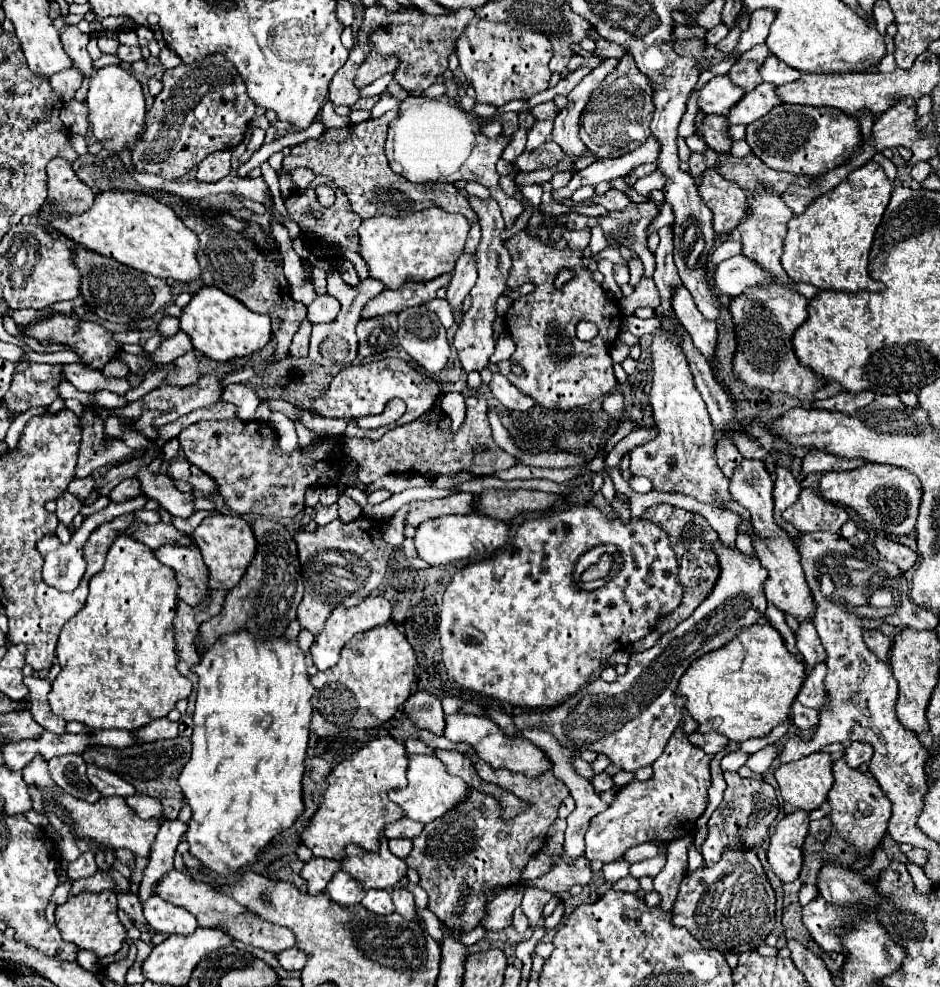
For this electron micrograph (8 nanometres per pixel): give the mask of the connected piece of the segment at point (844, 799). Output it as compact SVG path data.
M844 756L834 760L832 774L834 774L834 788L828 794L830 822L838 832L838 836L858 850L858 858L864 858L864 854L872 854L882 844L888 820L892 816L892 802L872 776L866 776L850 768Z

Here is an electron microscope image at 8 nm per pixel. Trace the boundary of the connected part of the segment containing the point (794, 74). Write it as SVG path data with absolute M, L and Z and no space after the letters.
M770 56L766 60L766 64L760 68L760 76L762 76L764 82L782 86L782 84L788 84L788 82L796 82L798 76L802 76L802 74L798 70L790 68L786 62L778 60L776 56Z

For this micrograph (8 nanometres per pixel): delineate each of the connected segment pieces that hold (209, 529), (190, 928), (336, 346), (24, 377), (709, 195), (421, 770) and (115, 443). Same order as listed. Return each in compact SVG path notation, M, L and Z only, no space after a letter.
M216 514L216 516L204 518L192 536L198 548L202 550L204 564L208 566L210 588L222 588L222 590L234 588L234 584L238 584L238 580L242 578L242 572L246 572L250 560L254 558L256 540L254 540L254 532L250 524L240 516Z
M152 896L144 902L144 918L156 932L166 934L192 934L198 928L196 916L190 914L186 908L174 906L160 896Z
M334 270L328 274L328 294L332 294L334 298L338 298L338 302L342 304L342 310L338 314L338 318L330 324L314 324L312 326L312 338L310 338L310 358L316 362L316 364L322 364L322 366L346 366L346 364L352 364L356 360L356 354L358 354L358 336L356 336L356 324L360 322L360 312L364 308L364 304L378 296L386 286L380 282L380 280L374 280L374 278L366 278L362 280L358 286L348 286L340 274Z
M30 364L24 372L16 372L12 376L12 386L4 396L6 408L8 408L8 418L16 418L18 414L26 412L28 408L48 408L56 398L58 398L58 384L64 380L62 376L64 366L62 364Z
M706 146L704 164L706 170L702 174L702 184L698 186L702 202L714 214L714 228L718 234L732 232L740 220L746 218L748 212L748 194L734 182L726 180L718 172L718 152Z
M414 754L408 758L408 786L400 790L390 790L388 796L394 804L398 804L404 810L408 818L428 824L430 820L454 808L454 804L464 800L466 792L468 792L468 786L464 784L464 780L448 774L446 766L434 754Z
M92 406L84 410L80 422L82 446L76 464L76 478L84 478L106 464L118 464L134 454L134 450L128 448L122 440L106 438L106 434L102 432L102 422L98 420L98 416L94 416Z

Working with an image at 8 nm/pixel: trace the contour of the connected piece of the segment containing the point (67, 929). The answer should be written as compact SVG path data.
M82 892L70 896L62 906L56 906L56 926L62 938L76 944L80 950L92 950L100 958L116 954L126 938L126 930L116 916L116 894L114 892Z

